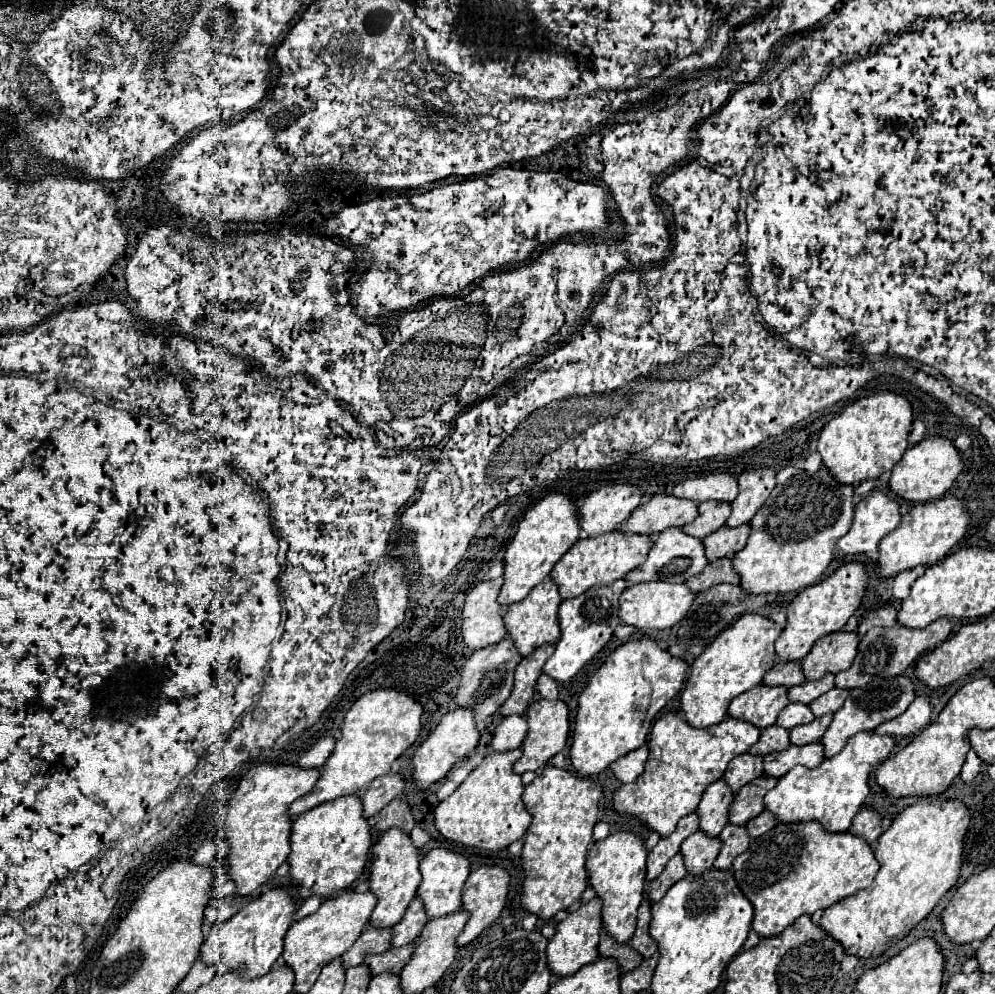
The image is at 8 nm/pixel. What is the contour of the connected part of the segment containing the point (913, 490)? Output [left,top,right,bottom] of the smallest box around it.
[889,437,963,501]

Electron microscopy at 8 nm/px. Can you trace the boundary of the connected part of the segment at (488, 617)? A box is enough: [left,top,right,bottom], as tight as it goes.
[463,577,507,649]

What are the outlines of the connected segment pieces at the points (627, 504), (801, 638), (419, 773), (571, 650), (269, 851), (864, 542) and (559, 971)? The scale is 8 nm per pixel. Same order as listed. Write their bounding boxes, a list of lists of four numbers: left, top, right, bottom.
[[579,483,643,535],[775,561,869,661],[413,707,481,789],[543,581,627,681],[221,763,321,895],[837,489,901,559],[547,897,603,977]]

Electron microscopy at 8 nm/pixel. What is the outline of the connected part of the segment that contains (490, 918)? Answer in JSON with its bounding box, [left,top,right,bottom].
[457,865,511,945]

